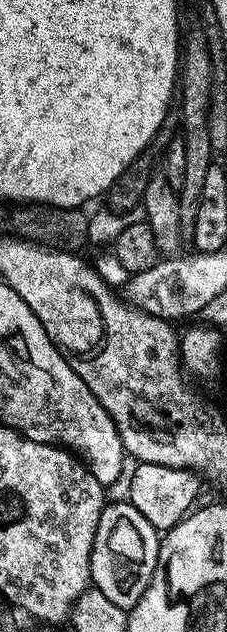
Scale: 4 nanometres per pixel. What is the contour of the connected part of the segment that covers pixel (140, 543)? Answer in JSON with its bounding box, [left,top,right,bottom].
[91,502,160,610]

